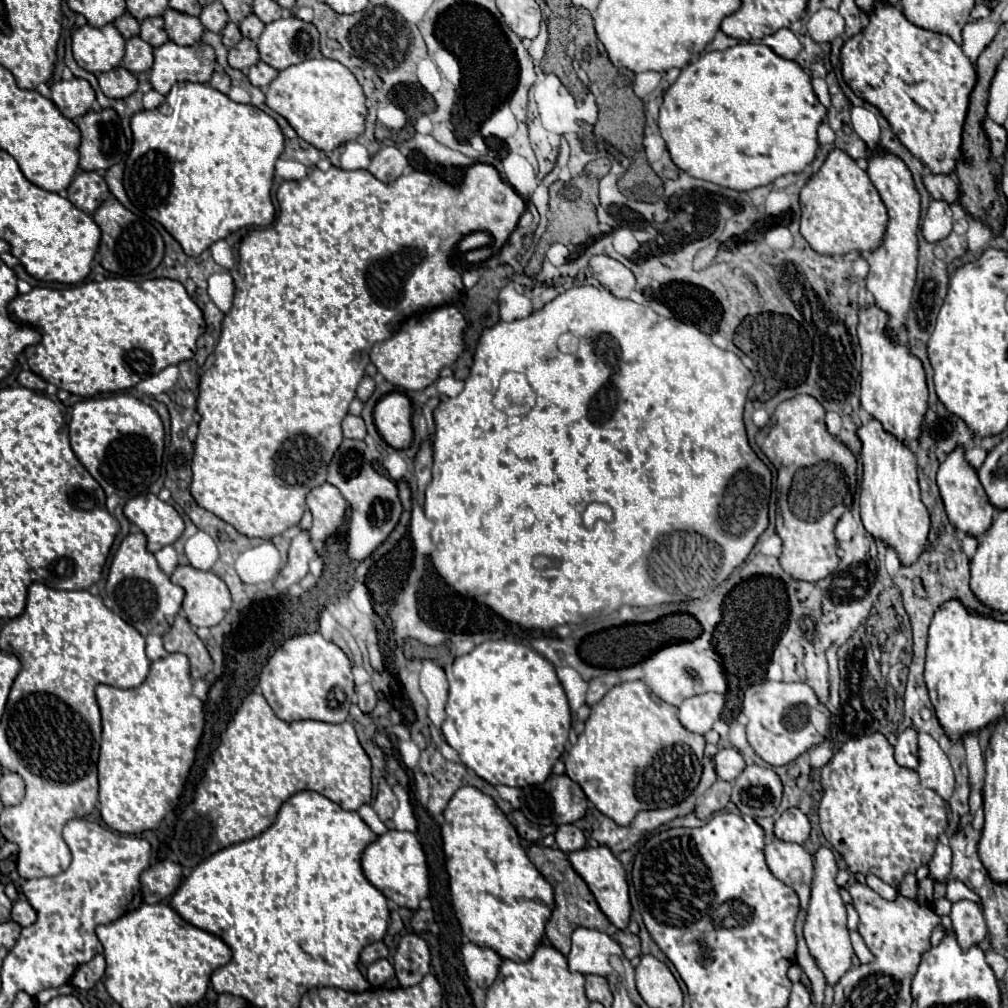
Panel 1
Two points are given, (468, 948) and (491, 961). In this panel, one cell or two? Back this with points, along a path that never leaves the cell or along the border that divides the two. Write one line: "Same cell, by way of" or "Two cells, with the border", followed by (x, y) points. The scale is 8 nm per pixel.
Same cell, by way of (480, 964)

